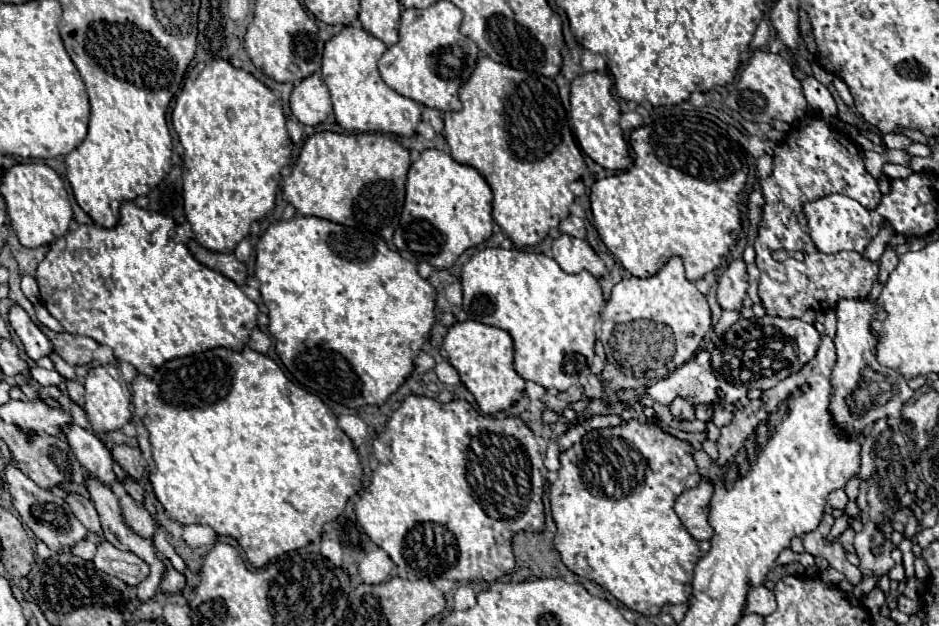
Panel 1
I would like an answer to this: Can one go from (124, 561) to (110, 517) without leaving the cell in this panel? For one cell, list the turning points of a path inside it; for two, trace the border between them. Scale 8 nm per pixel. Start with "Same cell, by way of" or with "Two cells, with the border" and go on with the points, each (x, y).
Two cells, with the border (105, 539), (107, 539), (107, 542), (111, 542), (115, 548), (133, 552), (133, 554), (142, 558), (149, 565), (150, 573)

